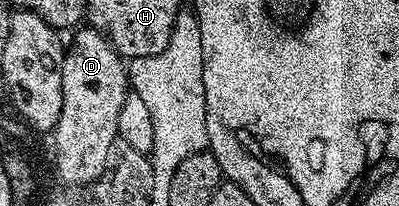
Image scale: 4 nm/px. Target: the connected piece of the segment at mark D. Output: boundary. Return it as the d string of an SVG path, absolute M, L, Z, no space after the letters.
M80 26L71 37L61 65L63 104L59 120L55 123L54 137L63 146L64 157L87 161L95 153L95 115L114 117L121 113L121 105L125 105L125 97L129 93L129 70L110 39L94 27Z

